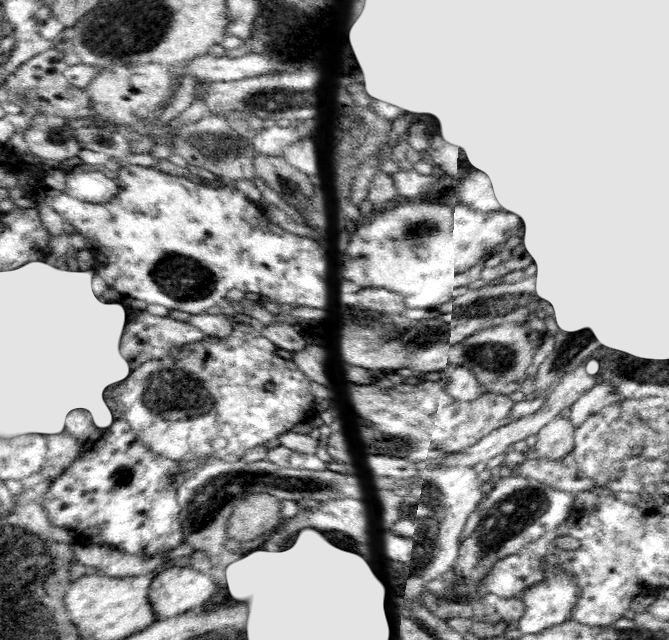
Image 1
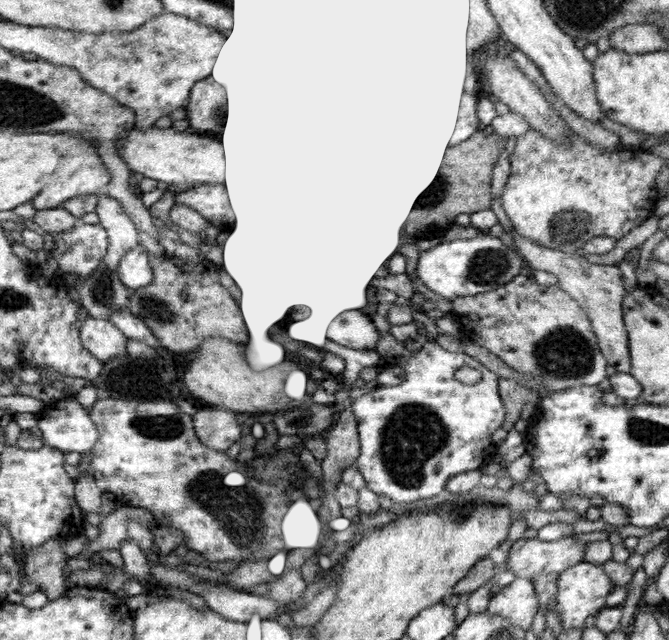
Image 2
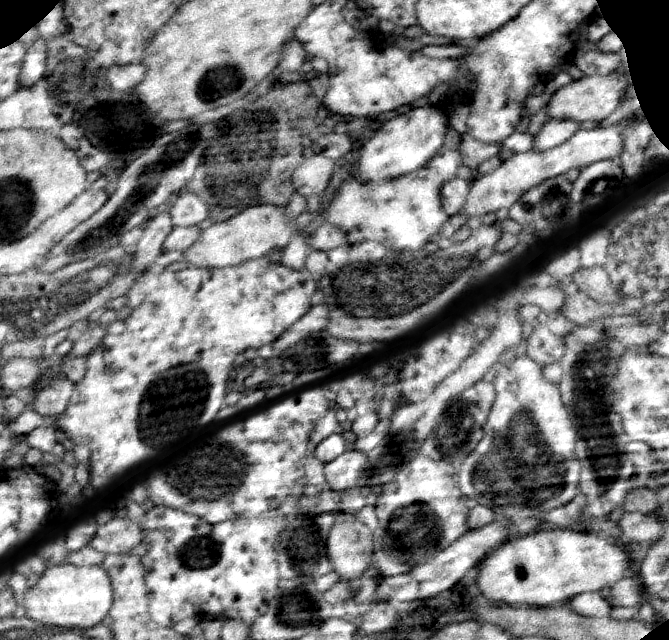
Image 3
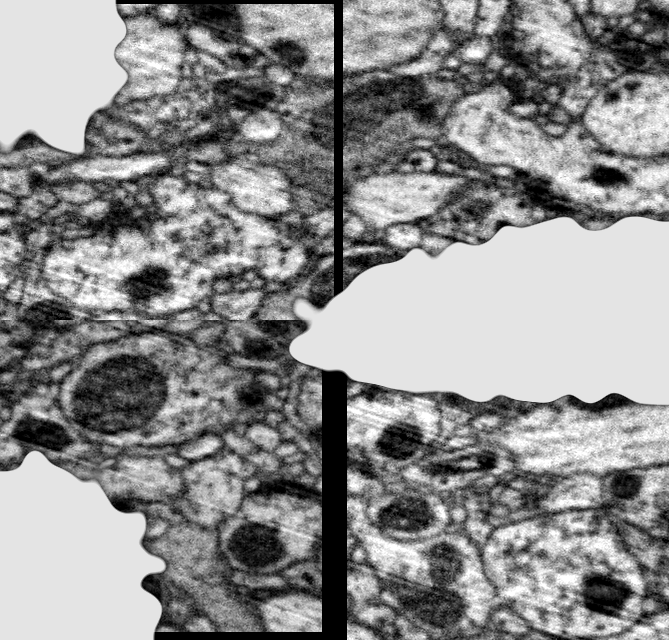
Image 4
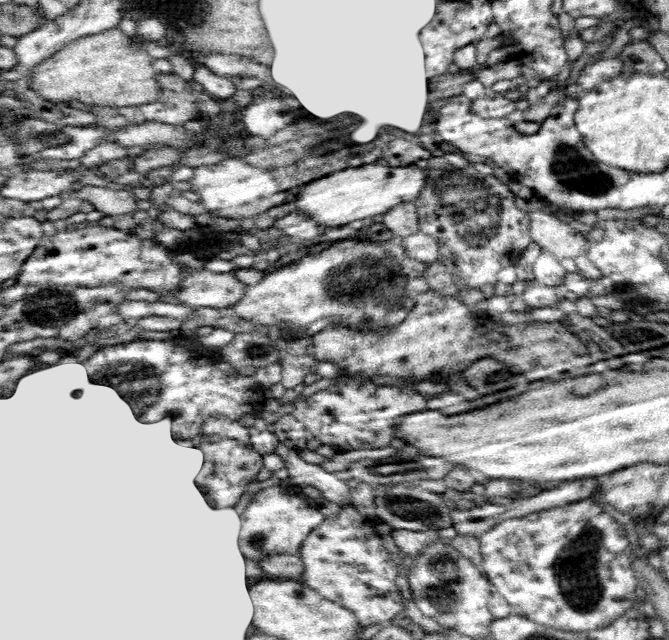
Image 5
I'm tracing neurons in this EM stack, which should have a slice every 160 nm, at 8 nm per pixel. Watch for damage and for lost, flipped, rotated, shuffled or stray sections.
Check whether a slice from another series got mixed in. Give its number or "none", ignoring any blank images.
2

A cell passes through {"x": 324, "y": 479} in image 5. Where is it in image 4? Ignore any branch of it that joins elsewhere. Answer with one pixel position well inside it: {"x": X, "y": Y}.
{"x": 440, "y": 584}

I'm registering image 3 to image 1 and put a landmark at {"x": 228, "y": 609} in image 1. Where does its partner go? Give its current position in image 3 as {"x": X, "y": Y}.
{"x": 389, "y": 628}

